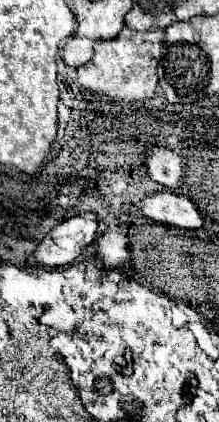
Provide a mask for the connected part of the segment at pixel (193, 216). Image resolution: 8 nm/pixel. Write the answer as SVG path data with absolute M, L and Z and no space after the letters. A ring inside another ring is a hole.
M169 190L153 192L139 202L139 210L143 216L151 218L153 222L195 230L203 226L203 218L193 206L193 202L185 196L173 194Z

